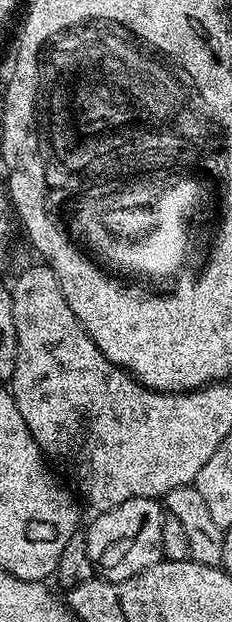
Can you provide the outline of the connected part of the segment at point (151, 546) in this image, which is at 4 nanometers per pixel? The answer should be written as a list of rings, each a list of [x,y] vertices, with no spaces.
[[[131,496],[129,502],[113,506],[107,512],[98,513],[95,521],[85,529],[89,558],[96,573],[102,579],[121,582],[141,574],[149,566],[164,559],[163,554],[163,517],[165,508],[158,499],[149,496]]]

